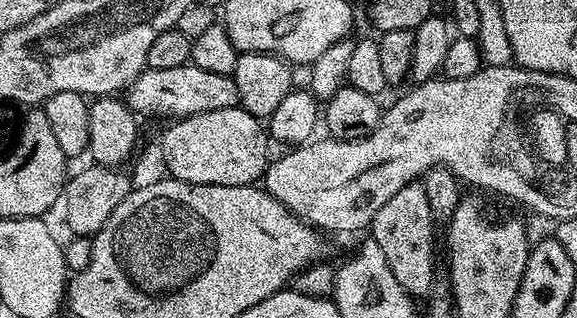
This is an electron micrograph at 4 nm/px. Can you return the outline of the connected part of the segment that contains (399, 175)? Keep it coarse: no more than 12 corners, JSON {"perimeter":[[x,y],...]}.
{"perimeter":[[513,64],[418,82],[365,138],[274,157],[264,189],[325,230],[372,227],[446,166],[549,214],[485,146],[509,134]]}

